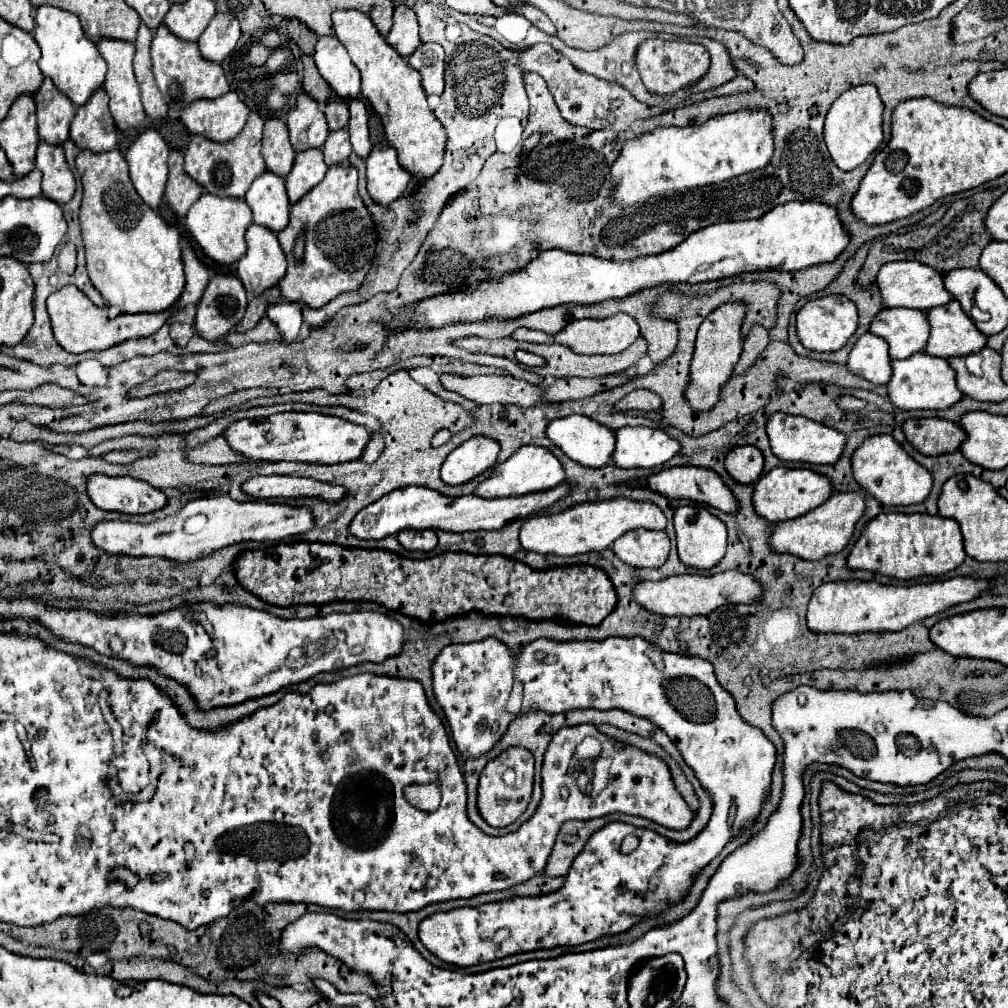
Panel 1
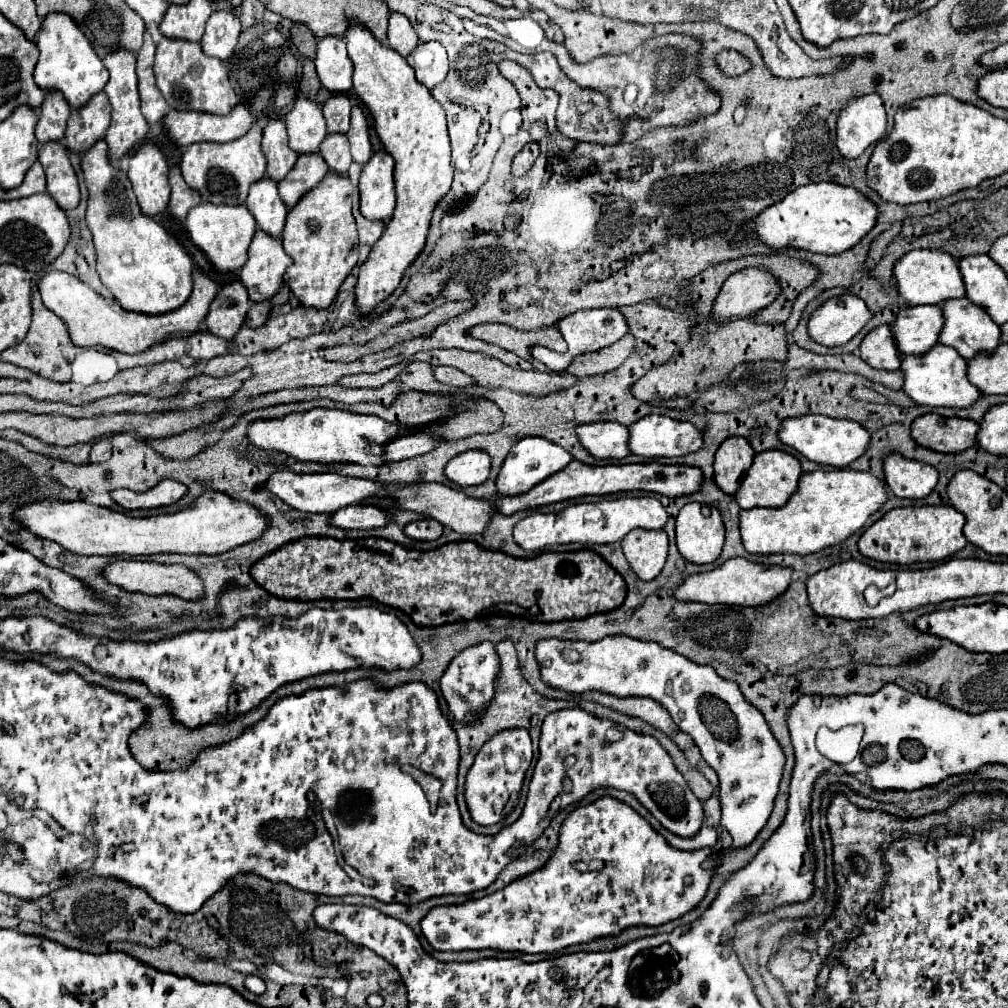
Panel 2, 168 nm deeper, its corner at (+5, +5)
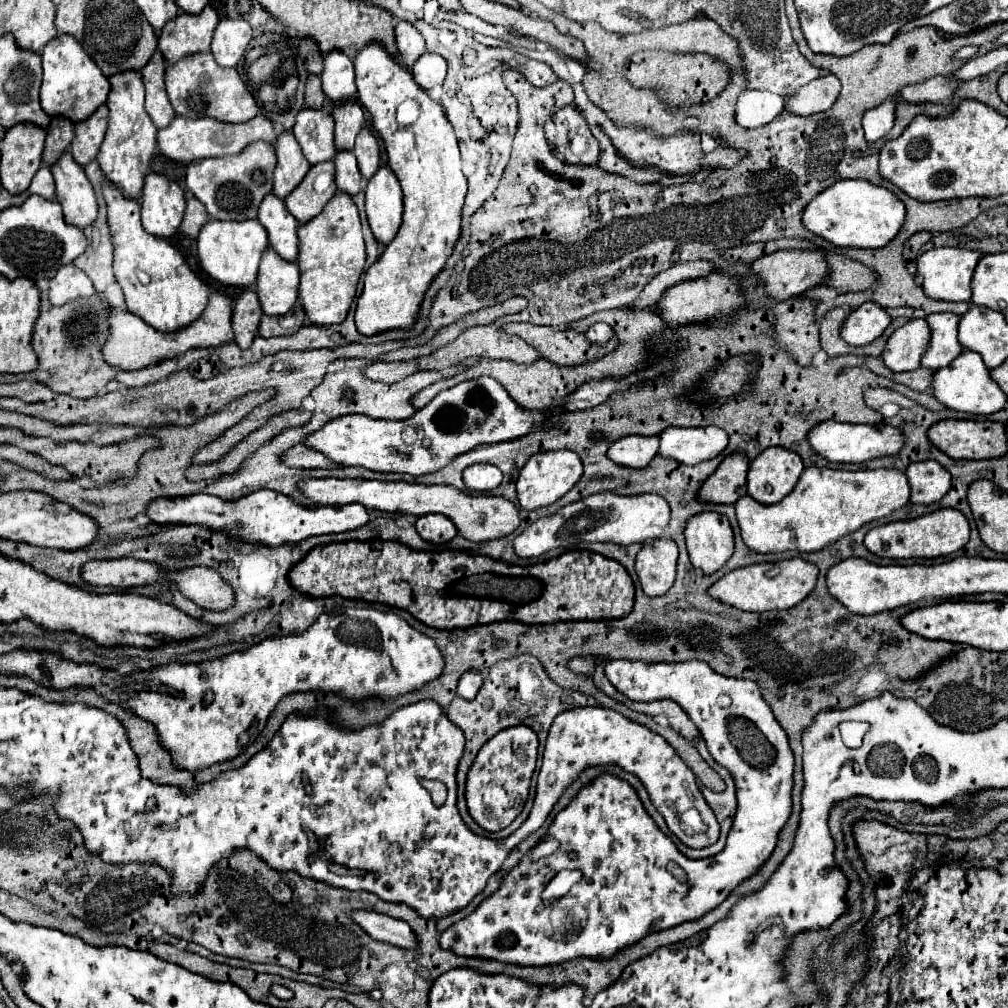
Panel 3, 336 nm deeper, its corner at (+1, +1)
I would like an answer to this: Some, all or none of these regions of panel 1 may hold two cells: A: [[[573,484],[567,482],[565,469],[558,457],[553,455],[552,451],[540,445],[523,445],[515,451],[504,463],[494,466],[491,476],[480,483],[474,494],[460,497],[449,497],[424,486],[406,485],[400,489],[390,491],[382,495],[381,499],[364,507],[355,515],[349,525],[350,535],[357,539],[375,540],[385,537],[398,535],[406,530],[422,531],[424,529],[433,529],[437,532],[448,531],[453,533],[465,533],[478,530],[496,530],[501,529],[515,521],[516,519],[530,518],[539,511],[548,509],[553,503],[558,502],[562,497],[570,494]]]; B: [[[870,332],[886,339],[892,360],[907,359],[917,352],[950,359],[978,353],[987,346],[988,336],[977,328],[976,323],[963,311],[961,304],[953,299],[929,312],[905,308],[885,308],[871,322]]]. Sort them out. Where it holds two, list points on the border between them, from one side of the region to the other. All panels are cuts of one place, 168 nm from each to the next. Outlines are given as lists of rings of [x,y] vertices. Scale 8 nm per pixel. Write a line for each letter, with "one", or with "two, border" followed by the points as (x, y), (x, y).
A: two, border (565, 480), (544, 490), (511, 497), (485, 498), (474, 494)
B: two, border (927, 312), (926, 315), (930, 328), (924, 347), (925, 351)

